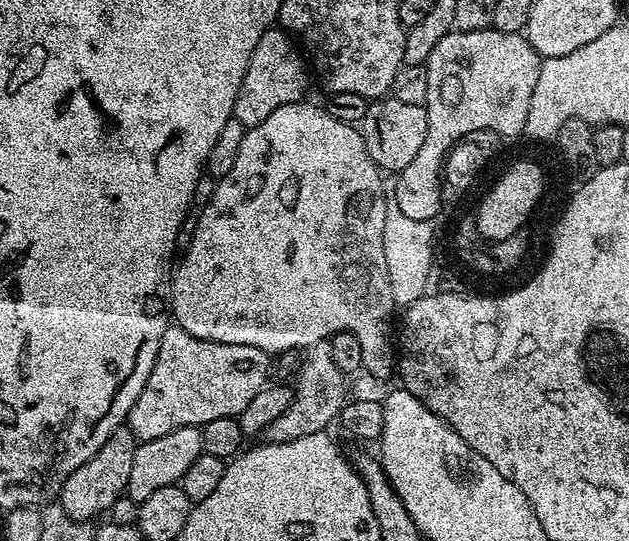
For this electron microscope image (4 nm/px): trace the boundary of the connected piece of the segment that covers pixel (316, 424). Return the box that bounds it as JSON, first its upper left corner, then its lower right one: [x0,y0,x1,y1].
[265,341,348,443]

